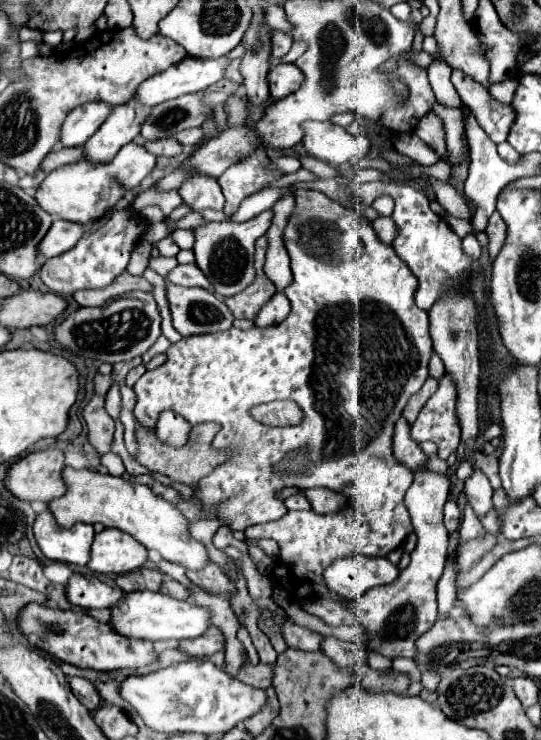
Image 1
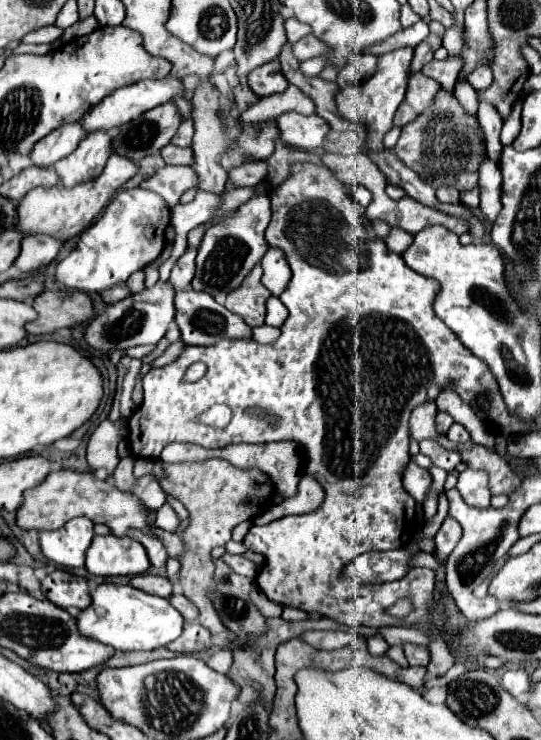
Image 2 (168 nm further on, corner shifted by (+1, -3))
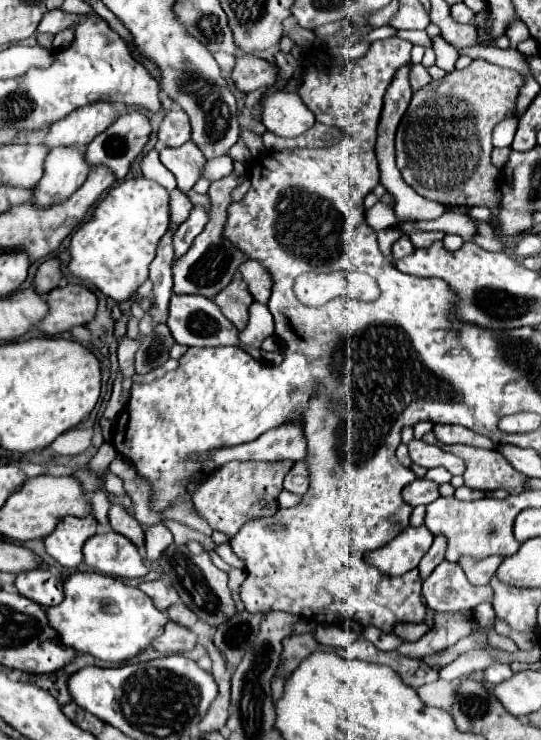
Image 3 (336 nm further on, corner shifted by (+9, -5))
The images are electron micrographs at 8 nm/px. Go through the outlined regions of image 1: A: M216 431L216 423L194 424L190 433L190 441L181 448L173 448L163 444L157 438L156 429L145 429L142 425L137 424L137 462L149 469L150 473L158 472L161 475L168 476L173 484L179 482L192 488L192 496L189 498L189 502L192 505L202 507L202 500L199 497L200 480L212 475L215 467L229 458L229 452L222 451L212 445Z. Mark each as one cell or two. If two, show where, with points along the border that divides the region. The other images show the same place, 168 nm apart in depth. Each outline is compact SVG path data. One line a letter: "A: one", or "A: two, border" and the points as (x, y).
A: one

